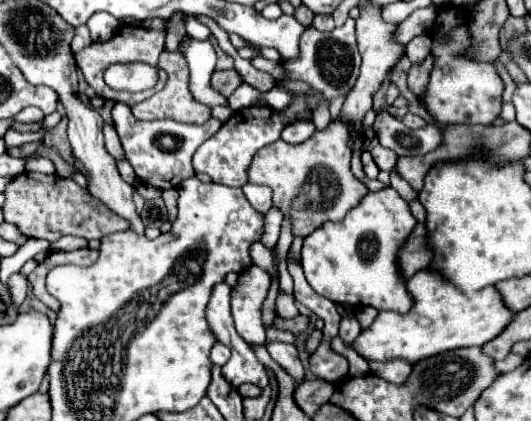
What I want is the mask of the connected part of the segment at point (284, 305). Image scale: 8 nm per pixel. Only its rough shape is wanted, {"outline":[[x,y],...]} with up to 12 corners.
{"outline":[[278,289],[276,311],[284,319],[298,315],[292,295]]}

